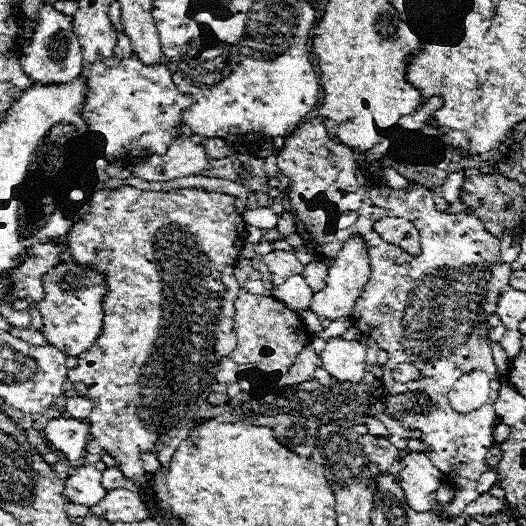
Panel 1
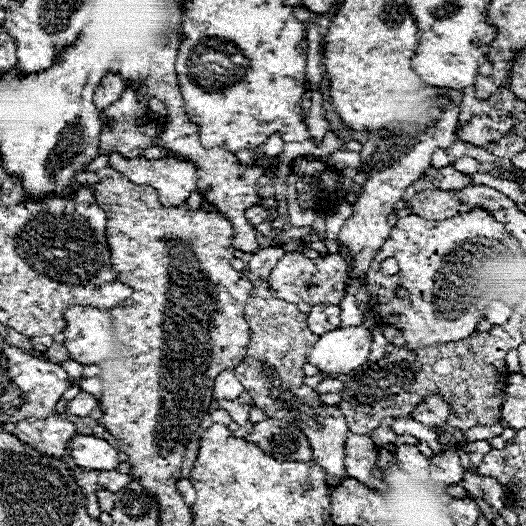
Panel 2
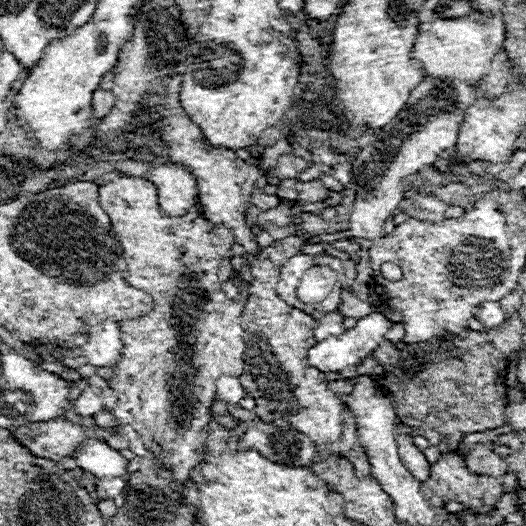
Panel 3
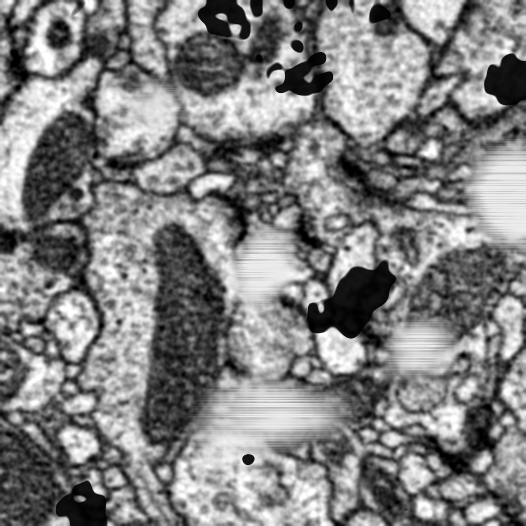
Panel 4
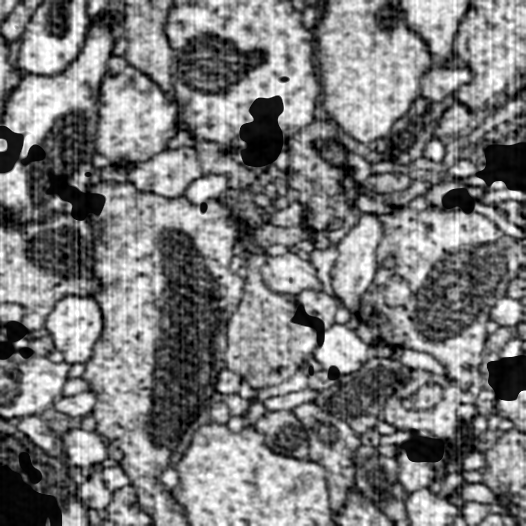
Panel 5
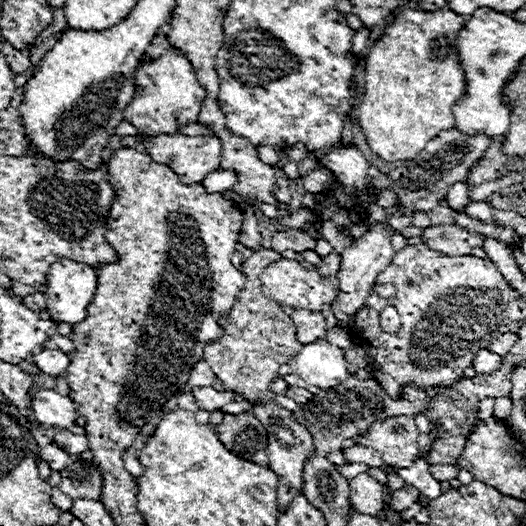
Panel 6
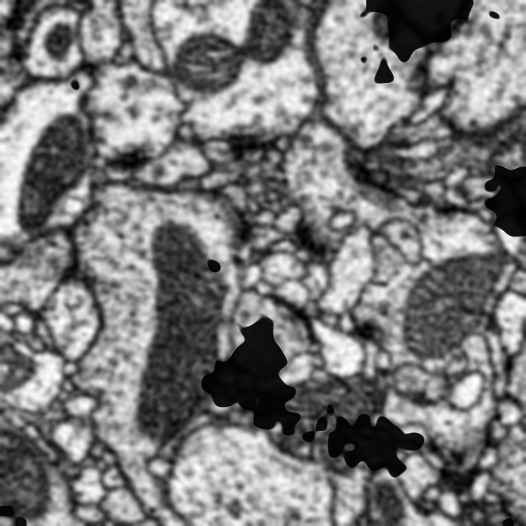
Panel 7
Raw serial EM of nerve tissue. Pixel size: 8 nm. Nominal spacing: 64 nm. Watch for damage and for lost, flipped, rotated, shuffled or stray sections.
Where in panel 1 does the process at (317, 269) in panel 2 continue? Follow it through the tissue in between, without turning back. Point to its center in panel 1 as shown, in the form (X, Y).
(282, 265)

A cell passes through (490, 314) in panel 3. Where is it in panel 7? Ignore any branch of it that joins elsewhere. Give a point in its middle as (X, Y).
(510, 314)

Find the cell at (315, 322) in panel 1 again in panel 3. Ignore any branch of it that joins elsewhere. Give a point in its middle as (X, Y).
(331, 356)

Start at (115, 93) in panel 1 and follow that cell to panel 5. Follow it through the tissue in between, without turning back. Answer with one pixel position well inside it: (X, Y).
(135, 119)

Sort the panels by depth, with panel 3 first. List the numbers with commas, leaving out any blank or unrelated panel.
3, 2, 6, 5, 4, 7, 1

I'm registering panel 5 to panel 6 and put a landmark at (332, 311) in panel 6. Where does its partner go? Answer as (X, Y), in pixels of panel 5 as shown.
(341, 295)

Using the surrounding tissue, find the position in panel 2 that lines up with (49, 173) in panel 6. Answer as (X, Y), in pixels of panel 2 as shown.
(35, 221)

